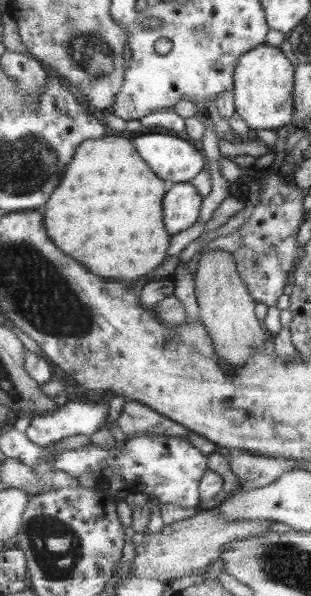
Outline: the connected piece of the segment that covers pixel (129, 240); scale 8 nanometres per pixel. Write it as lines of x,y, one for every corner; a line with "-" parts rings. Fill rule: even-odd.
108,134
104,138
81,144
78,158
70,166
66,180
56,190
54,198
45,204
48,208
48,212
45,212
46,228
50,230
50,236
54,238
54,242
58,242
58,246
62,246
66,254
90,266
94,274
124,283
134,283
136,278
147,276
160,268
172,244
172,234
166,230
164,222
164,206
171,184
154,174
134,142
122,136

